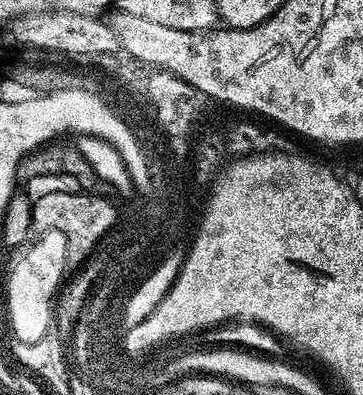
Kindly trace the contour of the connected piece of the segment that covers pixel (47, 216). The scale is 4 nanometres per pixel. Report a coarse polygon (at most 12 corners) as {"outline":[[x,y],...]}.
{"outline":[[51,191],[31,211],[37,233],[66,239],[77,269],[114,226],[118,210],[99,195]]}

